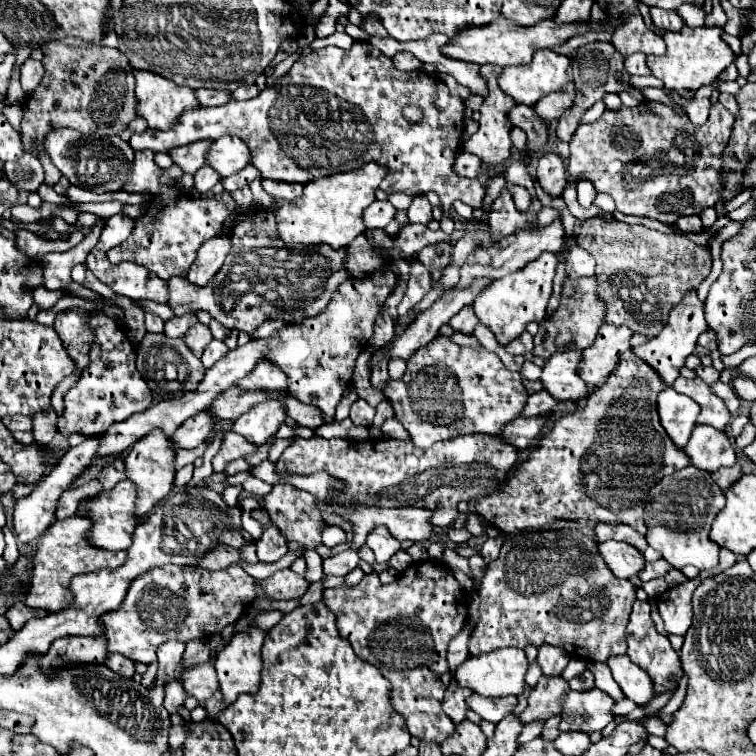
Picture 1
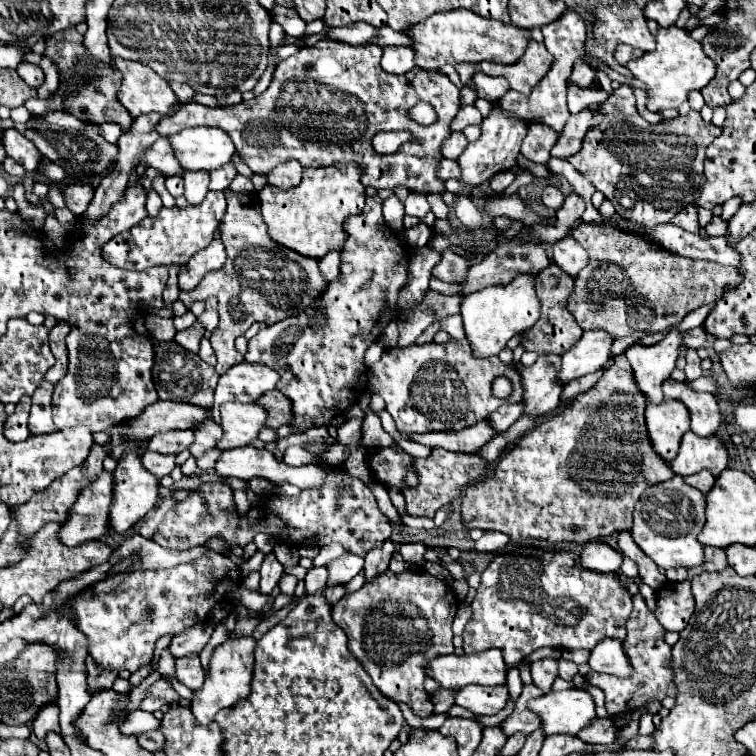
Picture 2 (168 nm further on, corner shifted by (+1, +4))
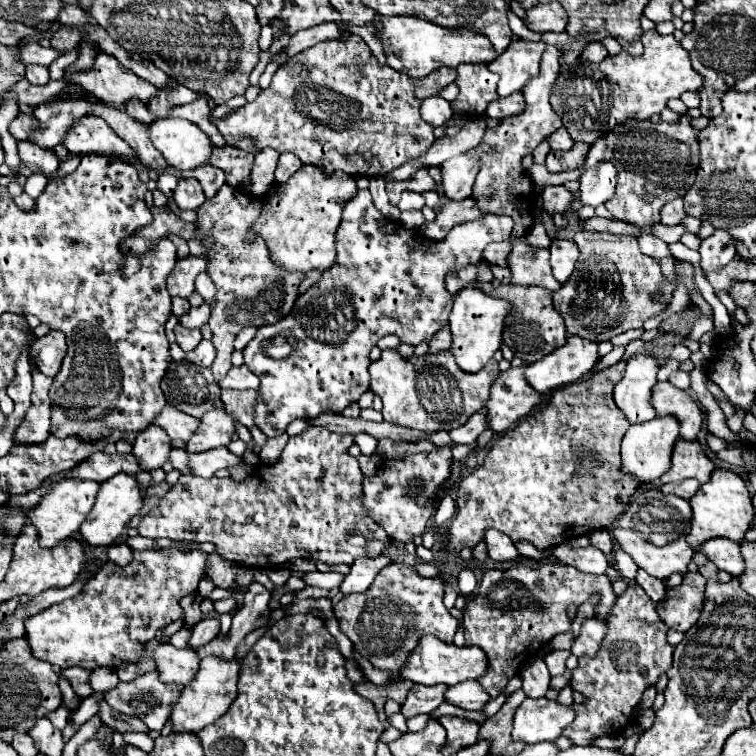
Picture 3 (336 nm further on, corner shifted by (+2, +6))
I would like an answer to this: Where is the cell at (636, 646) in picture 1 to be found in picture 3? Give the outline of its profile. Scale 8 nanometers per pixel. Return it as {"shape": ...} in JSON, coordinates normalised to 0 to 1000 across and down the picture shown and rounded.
{"shape":[[[835,771],[806,813],[806,835],[798,845],[795,861],[787,872],[766,869],[763,885],[758,885],[755,909],[776,922],[774,933],[758,930],[763,943],[761,954],[747,962],[747,972],[761,985],[782,985],[790,972],[819,972],[832,956],[840,933],[856,909],[864,909],[872,896],[888,882],[890,856],[882,851],[882,829],[874,824],[861,790],[843,771]]]}

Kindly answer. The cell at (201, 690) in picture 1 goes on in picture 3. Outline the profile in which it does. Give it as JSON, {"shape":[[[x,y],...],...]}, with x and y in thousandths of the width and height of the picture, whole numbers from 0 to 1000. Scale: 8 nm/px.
{"shape":[[[224,851],[208,856],[205,877],[213,898],[218,898],[218,903],[231,903],[237,909],[255,901],[258,890],[263,888],[263,872],[255,858],[234,858]]]}

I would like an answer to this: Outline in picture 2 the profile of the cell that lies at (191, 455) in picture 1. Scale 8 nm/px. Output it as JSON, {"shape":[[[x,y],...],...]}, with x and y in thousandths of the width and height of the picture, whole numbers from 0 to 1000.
{"shape":[[[196,594],[188,597],[185,610],[188,610],[190,620],[198,623],[201,628],[206,628],[206,631],[225,628],[225,623],[230,620],[230,604],[214,604],[212,599],[204,599],[204,597],[196,597]]]}

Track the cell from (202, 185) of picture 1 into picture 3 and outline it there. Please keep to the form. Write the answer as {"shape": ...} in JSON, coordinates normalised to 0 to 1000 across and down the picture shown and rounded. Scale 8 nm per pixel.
{"shape":[[[237,237],[234,253],[229,258],[237,276],[263,276],[271,269],[271,255],[266,253],[266,242],[261,237]]]}

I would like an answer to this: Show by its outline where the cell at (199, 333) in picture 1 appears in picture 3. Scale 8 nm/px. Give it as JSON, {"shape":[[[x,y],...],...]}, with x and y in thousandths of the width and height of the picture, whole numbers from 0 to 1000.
{"shape":[[[234,427],[234,433],[231,433],[231,443],[234,443],[237,459],[239,459],[245,467],[247,467],[247,464],[255,464],[255,462],[263,456],[263,451],[269,448],[263,435],[245,435],[245,433],[237,430],[237,427]]]}

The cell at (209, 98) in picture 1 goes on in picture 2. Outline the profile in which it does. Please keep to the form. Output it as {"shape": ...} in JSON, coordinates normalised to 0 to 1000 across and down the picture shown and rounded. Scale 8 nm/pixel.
{"shape":[[[225,107],[225,115],[228,115],[228,120],[233,123],[235,134],[249,134],[249,131],[254,131],[254,126],[257,126],[257,118],[254,118],[251,112],[246,112],[246,110]]]}

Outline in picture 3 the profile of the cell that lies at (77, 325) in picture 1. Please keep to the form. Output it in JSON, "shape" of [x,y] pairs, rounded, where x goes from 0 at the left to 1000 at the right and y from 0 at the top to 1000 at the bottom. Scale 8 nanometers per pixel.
{"shape":[[[65,438],[60,446],[52,446],[44,459],[44,472],[49,478],[49,488],[60,493],[62,499],[73,499],[78,493],[81,478],[89,464],[86,440],[81,438]]]}

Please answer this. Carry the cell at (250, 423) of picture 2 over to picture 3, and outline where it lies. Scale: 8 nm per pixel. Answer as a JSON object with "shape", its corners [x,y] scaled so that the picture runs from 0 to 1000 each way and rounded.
{"shape":[[[279,541],[266,552],[266,562],[261,573],[247,583],[247,597],[266,599],[303,589],[313,573],[311,562],[313,554],[308,554],[308,549],[303,549],[298,541]]]}

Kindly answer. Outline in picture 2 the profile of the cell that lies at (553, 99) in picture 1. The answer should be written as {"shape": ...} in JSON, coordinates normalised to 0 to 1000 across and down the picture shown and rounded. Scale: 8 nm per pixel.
{"shape":[[[765,78],[759,83],[759,94],[751,104],[751,110],[762,110],[767,115],[780,115],[788,104],[788,91],[775,81],[775,78]]]}

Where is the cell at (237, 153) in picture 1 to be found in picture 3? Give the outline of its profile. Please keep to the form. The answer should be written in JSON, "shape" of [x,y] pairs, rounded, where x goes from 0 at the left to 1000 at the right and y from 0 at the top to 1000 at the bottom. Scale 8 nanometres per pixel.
{"shape":[[[237,155],[205,157],[197,165],[197,179],[202,192],[234,229],[253,226],[266,216],[276,216],[276,205],[284,194],[271,173]]]}

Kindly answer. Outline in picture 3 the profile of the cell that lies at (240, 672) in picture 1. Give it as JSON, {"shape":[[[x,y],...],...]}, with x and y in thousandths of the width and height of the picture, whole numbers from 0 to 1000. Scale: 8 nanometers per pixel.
{"shape":[[[276,866],[271,872],[266,872],[266,882],[258,893],[258,898],[242,909],[239,914],[239,925],[229,933],[229,940],[226,940],[226,954],[229,954],[229,967],[234,970],[261,970],[266,967],[271,959],[279,959],[282,954],[287,954],[308,930],[308,925],[313,922],[313,898],[319,893],[319,872],[308,869],[308,874],[303,872],[287,872],[284,866]]]}

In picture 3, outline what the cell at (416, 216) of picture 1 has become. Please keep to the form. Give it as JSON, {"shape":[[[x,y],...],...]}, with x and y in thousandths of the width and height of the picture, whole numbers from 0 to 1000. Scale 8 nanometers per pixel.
{"shape":[[[536,253],[530,258],[530,266],[525,271],[530,279],[557,279],[562,274],[562,263],[557,255],[546,255],[546,253]]]}

